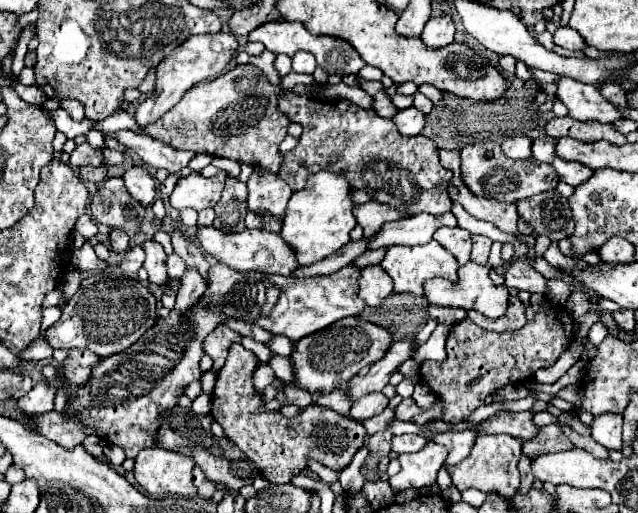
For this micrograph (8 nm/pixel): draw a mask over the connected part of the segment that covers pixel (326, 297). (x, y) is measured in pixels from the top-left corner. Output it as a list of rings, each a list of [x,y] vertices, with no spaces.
[[[214,264],[208,270],[208,286],[204,296],[200,296],[200,304],[196,308],[188,308],[188,312],[174,312],[170,310],[168,318],[158,318],[144,336],[132,344],[132,348],[118,352],[116,356],[100,358],[92,376],[86,384],[80,384],[76,390],[76,398],[66,404],[66,414],[56,410],[44,416],[28,416],[30,428],[48,440],[64,448],[76,448],[84,442],[86,436],[98,436],[108,444],[120,446],[128,458],[136,458],[140,450],[156,446],[156,434],[160,428],[160,414],[168,408],[178,404],[178,398],[184,396],[184,390],[190,382],[200,380],[200,358],[204,356],[204,336],[216,328],[216,324],[224,324],[228,318],[240,318],[248,324],[256,324],[276,336],[288,336],[290,340],[300,340],[308,334],[314,334],[346,316],[360,316],[364,310],[364,300],[358,298],[358,278],[360,268],[354,264],[328,274],[328,276],[314,276],[314,278],[286,278],[286,276],[264,276],[262,272],[236,272],[226,264]]]

